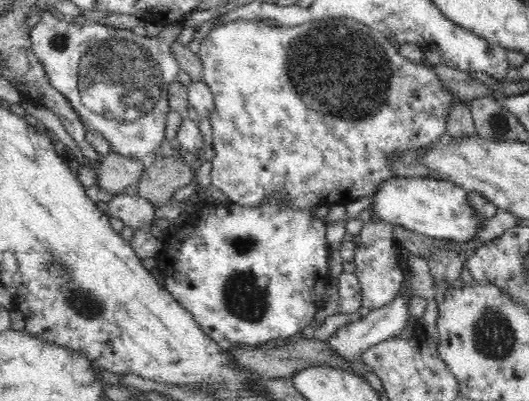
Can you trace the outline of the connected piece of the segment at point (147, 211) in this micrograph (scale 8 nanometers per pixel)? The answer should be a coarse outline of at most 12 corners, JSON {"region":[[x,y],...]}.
{"region":[[116,194],[107,215],[149,231],[155,207],[137,195]]}

